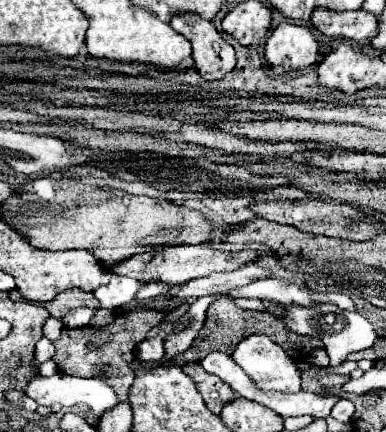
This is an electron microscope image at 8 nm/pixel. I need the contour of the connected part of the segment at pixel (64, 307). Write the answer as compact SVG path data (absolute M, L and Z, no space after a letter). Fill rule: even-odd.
M67 289L59 295L55 295L55 299L45 303L47 311L51 317L63 319L65 313L69 313L75 307L91 307L91 309L99 309L99 301L93 297L93 293L85 293L81 289Z

